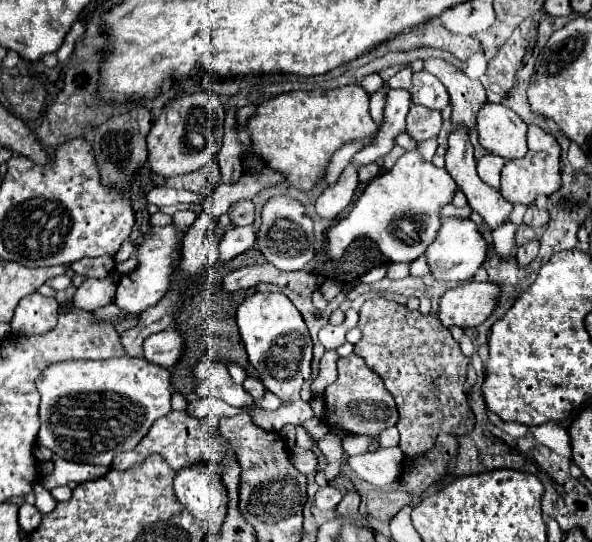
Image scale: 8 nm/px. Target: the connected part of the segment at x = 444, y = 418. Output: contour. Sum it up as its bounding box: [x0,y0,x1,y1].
[354,296,474,472]

